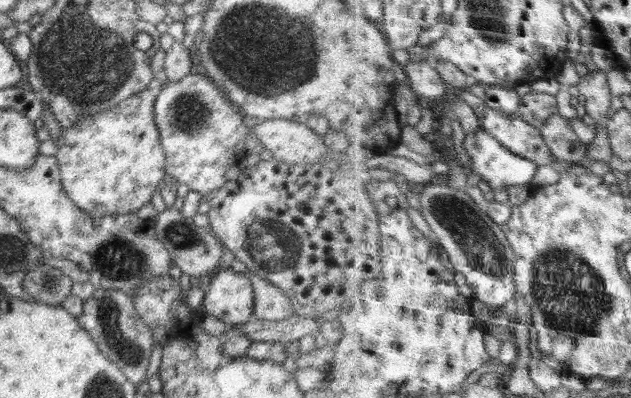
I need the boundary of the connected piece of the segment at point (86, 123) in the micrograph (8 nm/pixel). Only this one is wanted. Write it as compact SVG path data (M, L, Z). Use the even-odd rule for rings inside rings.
M145 89L140 94L121 101L114 108L93 117L81 118L74 126L63 129L61 138L53 139L57 144L57 153L54 157L59 162L61 187L69 199L91 217L96 219L113 214L125 215L137 212L143 205L151 202L153 193L157 191L157 185L163 181L167 161L160 142L159 130L155 125L156 96L156 92Z

